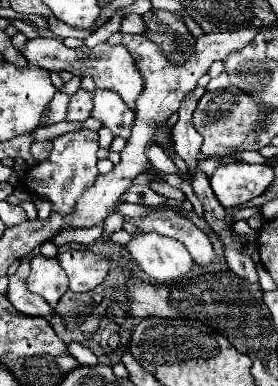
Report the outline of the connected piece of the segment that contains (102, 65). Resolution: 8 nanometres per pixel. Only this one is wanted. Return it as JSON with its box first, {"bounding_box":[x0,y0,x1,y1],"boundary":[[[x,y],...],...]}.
{"bounding_box":[20,37,144,111],"boundary":[[[36,37],[36,39],[28,39],[26,45],[20,49],[22,57],[32,63],[32,65],[40,65],[48,71],[68,71],[72,75],[78,77],[86,77],[90,75],[96,83],[98,89],[110,89],[116,91],[124,103],[136,111],[136,99],[138,95],[144,91],[144,79],[132,59],[132,55],[128,53],[128,49],[124,45],[108,45],[108,43],[100,43],[96,47],[80,47],[80,49],[68,49],[60,39],[44,39],[44,37]]]}

